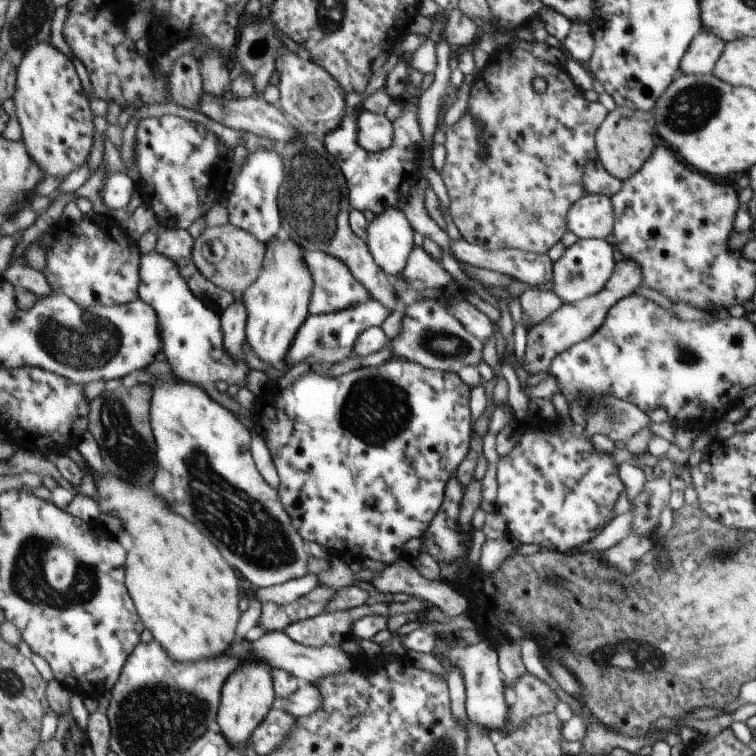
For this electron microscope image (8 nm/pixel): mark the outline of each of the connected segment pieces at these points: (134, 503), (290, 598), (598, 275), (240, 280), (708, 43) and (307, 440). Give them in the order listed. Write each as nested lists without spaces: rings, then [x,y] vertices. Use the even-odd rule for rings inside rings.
[[[107,471],[96,480],[97,502],[105,514],[116,515],[124,530],[133,540],[126,562],[126,585],[138,608],[146,628],[172,657],[180,661],[193,661],[214,657],[227,648],[235,638],[235,626],[241,618],[239,610],[239,576],[227,564],[219,548],[187,518],[175,514],[169,504],[156,493],[153,486],[142,487],[117,478]]]
[[[307,574],[305,577],[286,582],[274,587],[258,587],[254,589],[252,598],[258,598],[262,603],[275,603],[281,606],[293,604],[308,592],[320,585],[316,574]]]
[[[577,239],[567,247],[560,258],[553,262],[552,291],[560,298],[563,305],[581,301],[599,293],[606,286],[613,268],[613,250],[603,239]]]
[[[231,222],[218,227],[207,227],[196,239],[193,253],[194,264],[212,283],[231,291],[235,298],[241,299],[246,290],[258,280],[262,272],[266,260],[266,245],[254,234]],[[217,240],[224,245],[226,253],[221,262],[211,262],[210,264],[207,262],[207,252],[209,252],[209,248],[217,246]]]
[[[701,29],[691,40],[679,65],[683,75],[706,75],[712,72],[725,42],[712,32]]]
[[[391,357],[376,367],[361,367],[337,377],[331,377],[330,374],[327,375],[325,371],[319,369],[311,369],[307,374],[295,380],[293,384],[290,384],[286,378],[279,382],[284,383],[285,388],[279,390],[272,404],[271,402],[265,404],[262,400],[264,394],[257,398],[257,402],[251,410],[252,422],[254,422],[252,430],[255,435],[263,438],[271,452],[280,478],[278,491],[282,495],[285,510],[287,514],[290,514],[295,528],[305,541],[322,544],[329,555],[335,555],[338,558],[343,558],[346,548],[350,547],[355,549],[361,558],[370,558],[375,562],[383,562],[388,565],[393,560],[397,560],[403,544],[411,538],[420,538],[423,532],[429,528],[431,518],[437,516],[435,512],[441,508],[441,496],[443,496],[445,483],[467,454],[467,444],[469,444],[469,434],[471,434],[469,406],[467,406],[469,388],[459,380],[459,376],[453,371],[428,369],[419,363],[401,357]],[[405,418],[409,418],[407,430],[397,430],[397,424],[405,424]]]

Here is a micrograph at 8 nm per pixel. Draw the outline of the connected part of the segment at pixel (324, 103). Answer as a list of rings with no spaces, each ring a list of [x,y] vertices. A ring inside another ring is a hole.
[[[283,45],[276,52],[276,70],[279,73],[278,88],[282,110],[290,116],[301,130],[316,134],[322,139],[327,132],[333,130],[347,112],[344,90],[330,74],[315,64],[307,54],[291,52]]]

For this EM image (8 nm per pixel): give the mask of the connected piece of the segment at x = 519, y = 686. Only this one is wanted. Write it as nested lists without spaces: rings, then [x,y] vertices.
[[[527,671],[519,675],[512,686],[506,726],[500,731],[504,735],[516,729],[529,717],[553,712],[557,704],[557,696],[553,694],[553,690]]]

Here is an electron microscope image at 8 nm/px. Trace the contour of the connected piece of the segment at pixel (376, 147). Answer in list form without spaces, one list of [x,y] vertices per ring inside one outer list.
[[[363,108],[357,114],[359,144],[372,153],[386,149],[393,141],[393,123],[385,115],[371,114]]]

